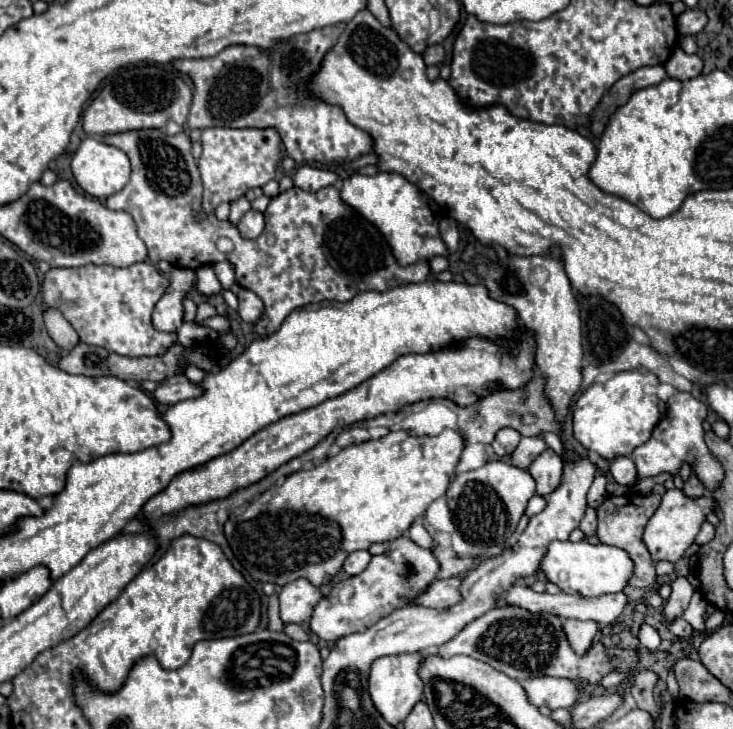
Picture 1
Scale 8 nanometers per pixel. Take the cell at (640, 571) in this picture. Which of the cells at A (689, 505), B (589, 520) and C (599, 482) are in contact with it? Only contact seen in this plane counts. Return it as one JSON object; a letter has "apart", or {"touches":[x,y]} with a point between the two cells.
{"A":{"touches":[643,532]},"B":{"touches":[596,521]},"C":{"touches":[602,501]}}

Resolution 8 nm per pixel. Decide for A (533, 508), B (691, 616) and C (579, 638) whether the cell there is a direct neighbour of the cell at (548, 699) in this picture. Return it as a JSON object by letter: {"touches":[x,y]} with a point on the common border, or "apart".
{"A":"apart","B":"apart","C":"apart"}

